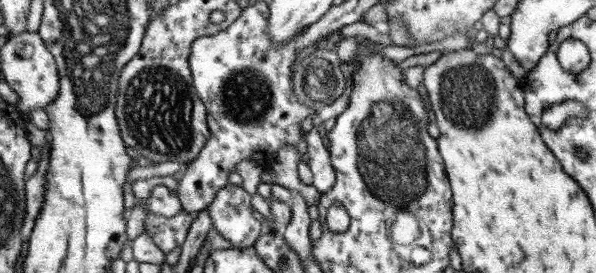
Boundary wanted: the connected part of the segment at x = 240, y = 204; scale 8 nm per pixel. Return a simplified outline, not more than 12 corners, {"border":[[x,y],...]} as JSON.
{"border":[[230,184],[209,205],[214,228],[234,248],[264,231],[252,195]]}

